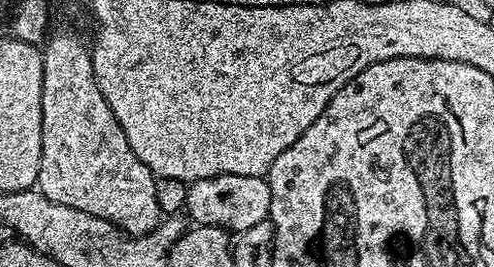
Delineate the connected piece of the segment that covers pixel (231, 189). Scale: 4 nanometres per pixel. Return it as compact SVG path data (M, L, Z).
M217 175L209 179L193 181L187 187L186 216L192 217L195 225L212 225L221 227L238 235L249 227L257 227L257 223L268 220L271 216L271 196L269 195L269 183L266 177L254 177L253 175Z

